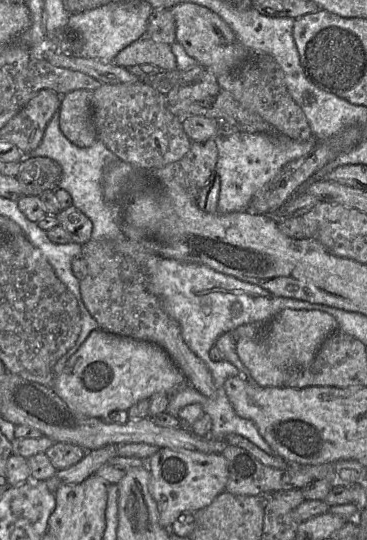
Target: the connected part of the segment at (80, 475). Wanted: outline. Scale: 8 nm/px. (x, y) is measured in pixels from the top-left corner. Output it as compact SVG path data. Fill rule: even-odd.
M106 445L102 448L87 451L81 461L73 466L58 470L54 476L46 481L46 485L51 492L63 485L75 485L83 482L109 459L117 455L116 445Z

